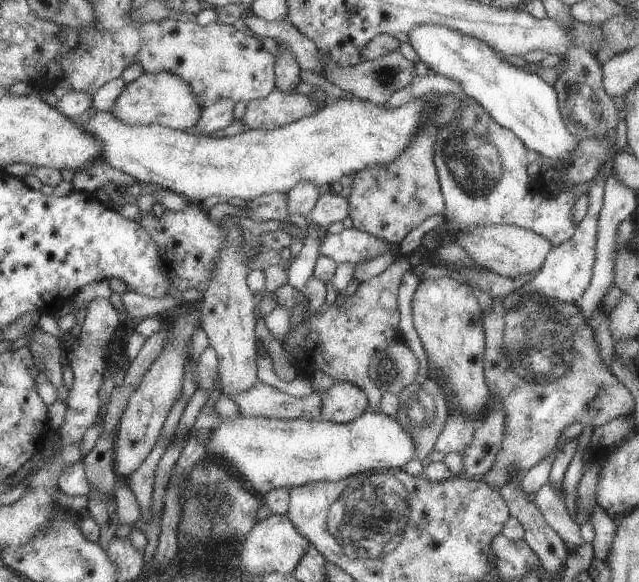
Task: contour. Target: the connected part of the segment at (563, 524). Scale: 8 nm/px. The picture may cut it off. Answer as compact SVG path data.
M548 482L543 483L534 493L534 503L544 521L558 534L569 553L574 553L582 544L579 526L572 521L564 507L563 498L558 498Z

